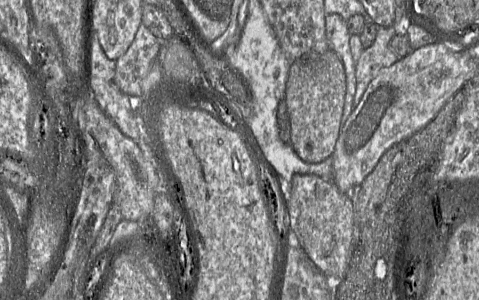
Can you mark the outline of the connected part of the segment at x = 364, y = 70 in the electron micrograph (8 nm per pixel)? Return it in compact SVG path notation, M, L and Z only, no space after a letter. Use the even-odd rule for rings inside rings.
M379 26L373 44L365 48L355 62L356 94L354 107L359 103L371 80L378 72L402 57L390 49L391 39L397 35L393 26Z

